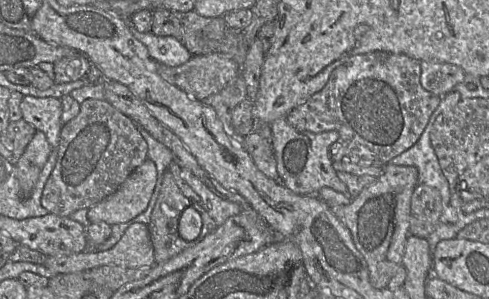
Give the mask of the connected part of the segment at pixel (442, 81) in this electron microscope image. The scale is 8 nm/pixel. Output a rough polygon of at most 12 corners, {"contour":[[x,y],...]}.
{"contour":[[420,61],[422,86],[439,96],[465,79],[448,62]]}

